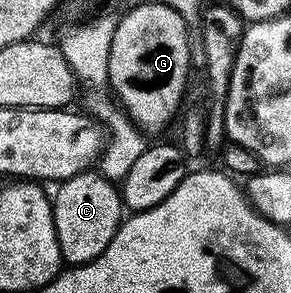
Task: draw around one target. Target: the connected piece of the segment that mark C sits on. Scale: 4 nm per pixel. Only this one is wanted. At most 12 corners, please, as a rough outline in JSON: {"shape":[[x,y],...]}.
{"shape":[[99,171],[59,182],[51,203],[61,258],[98,259],[126,213]]}

